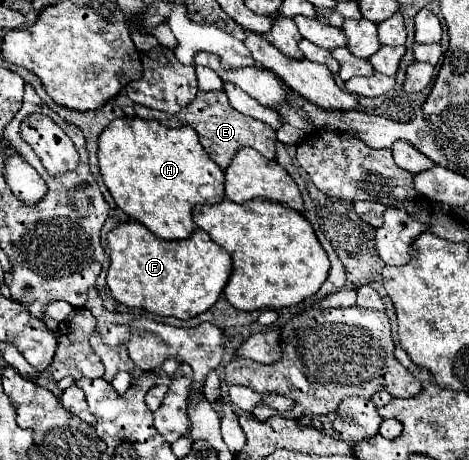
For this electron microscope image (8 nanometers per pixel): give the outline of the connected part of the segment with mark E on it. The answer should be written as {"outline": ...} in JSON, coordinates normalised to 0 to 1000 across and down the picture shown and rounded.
{"outline":[[[424,198],[416,220],[407,220],[407,228],[394,228],[382,246],[373,250],[360,250],[360,246],[348,246],[348,241],[335,241],[335,237],[313,237],[305,228],[288,228],[288,246],[292,254],[309,259],[309,263],[339,263],[348,267],[352,276],[390,276],[390,272],[403,272],[420,285],[424,293],[424,307],[429,315],[437,320],[441,337],[480,372],[488,363],[488,354],[497,350],[501,333],[518,320],[535,320],[544,328],[552,328],[561,341],[569,346],[586,346],[586,285],[539,259],[539,254],[527,254],[527,250],[514,250],[510,241],[501,241],[493,228],[488,228],[488,215],[484,215],[484,202],[480,198]]]}

